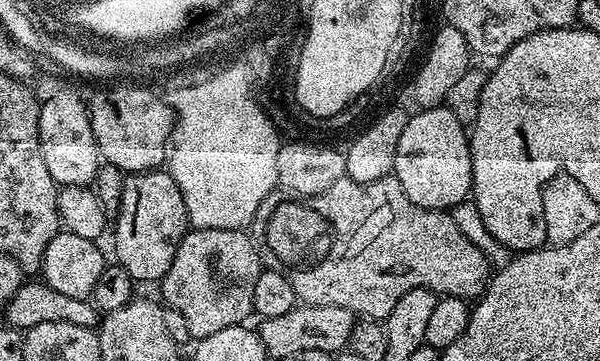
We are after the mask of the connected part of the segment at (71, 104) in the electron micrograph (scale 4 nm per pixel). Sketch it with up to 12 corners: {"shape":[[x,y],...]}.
{"shape":[[42,99],[39,143],[60,187],[91,186],[101,165],[88,103]]}

